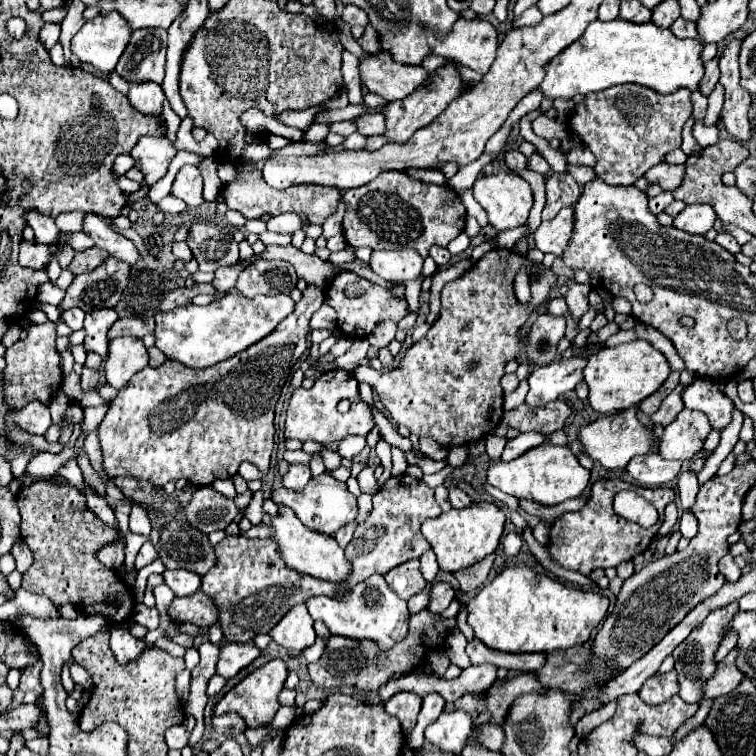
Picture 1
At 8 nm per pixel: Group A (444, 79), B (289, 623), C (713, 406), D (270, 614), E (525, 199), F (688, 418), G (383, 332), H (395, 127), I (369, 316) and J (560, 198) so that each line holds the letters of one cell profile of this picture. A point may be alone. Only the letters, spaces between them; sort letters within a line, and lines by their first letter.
A H
B
C
D
E
F
G
I
J

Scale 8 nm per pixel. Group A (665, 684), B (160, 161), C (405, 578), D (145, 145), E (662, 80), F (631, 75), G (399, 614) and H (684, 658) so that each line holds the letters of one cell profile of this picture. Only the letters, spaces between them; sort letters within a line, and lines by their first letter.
A
B D
C
E F
G
H

